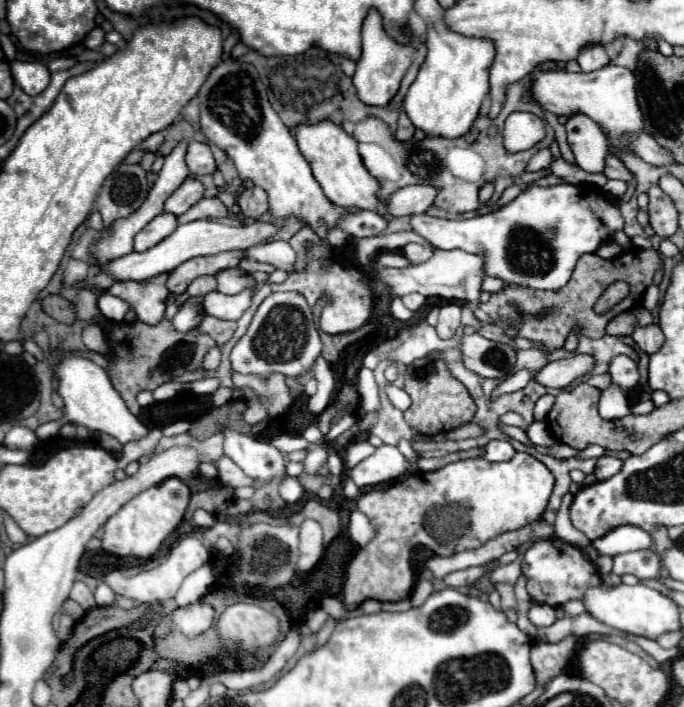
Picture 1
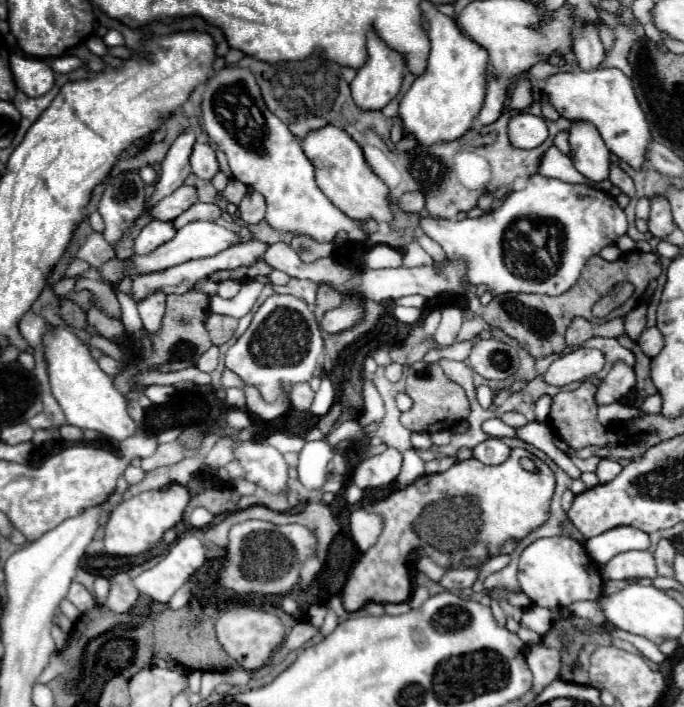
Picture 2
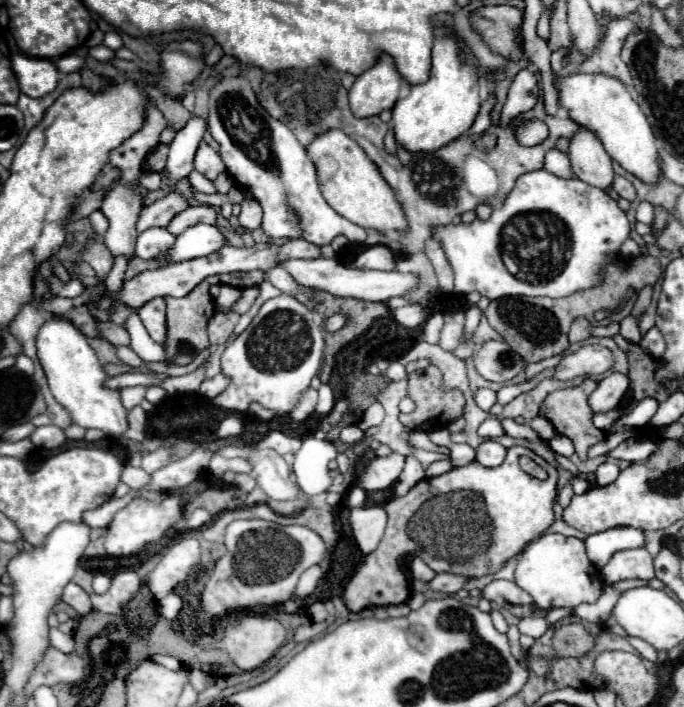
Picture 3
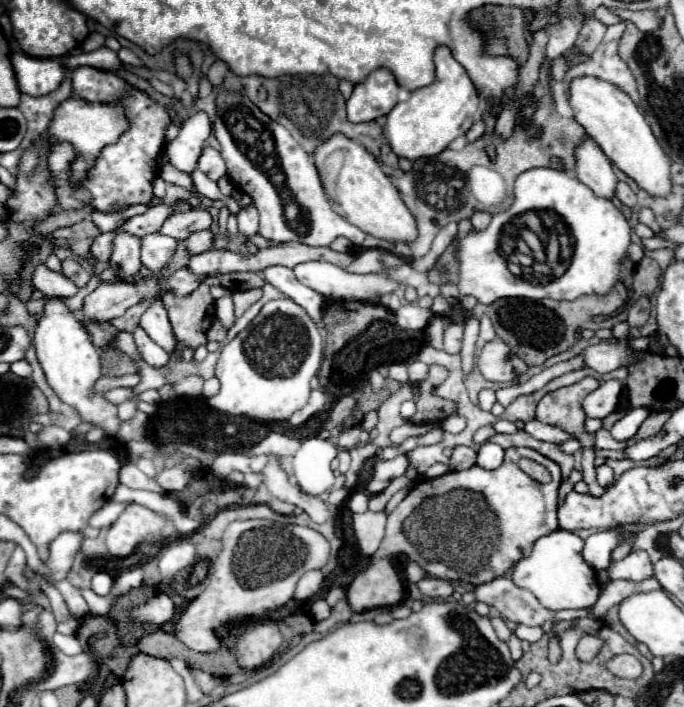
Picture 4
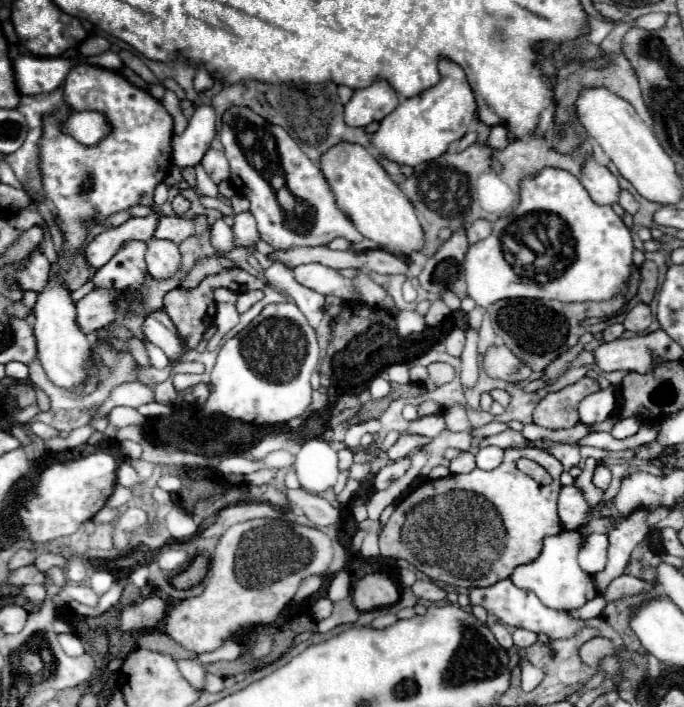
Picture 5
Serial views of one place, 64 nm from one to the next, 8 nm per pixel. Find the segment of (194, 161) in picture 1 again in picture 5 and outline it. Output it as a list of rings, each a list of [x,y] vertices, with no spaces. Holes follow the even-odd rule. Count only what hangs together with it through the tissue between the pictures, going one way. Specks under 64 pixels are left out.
[[[208,148],[208,152],[204,154],[200,164],[216,184],[220,184],[222,180],[226,180],[230,176],[230,168],[228,168],[228,160],[224,158],[224,152]]]

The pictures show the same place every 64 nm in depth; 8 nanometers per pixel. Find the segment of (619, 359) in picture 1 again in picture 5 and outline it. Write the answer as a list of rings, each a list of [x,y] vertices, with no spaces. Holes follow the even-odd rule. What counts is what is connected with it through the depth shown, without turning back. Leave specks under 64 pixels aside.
[[[610,384],[610,386],[606,386],[606,388],[602,388],[602,390],[586,396],[586,398],[580,402],[580,406],[578,406],[580,422],[598,424],[598,422],[606,420],[606,418],[612,414],[614,406],[616,406],[616,402],[614,402],[616,396],[614,396],[614,392],[616,392],[616,386]]]

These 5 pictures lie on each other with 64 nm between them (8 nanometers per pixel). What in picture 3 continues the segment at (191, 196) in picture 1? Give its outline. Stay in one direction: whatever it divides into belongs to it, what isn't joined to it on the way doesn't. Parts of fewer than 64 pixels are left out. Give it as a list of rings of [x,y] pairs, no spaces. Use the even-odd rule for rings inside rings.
[[[170,192],[168,196],[164,196],[162,200],[156,200],[150,206],[144,206],[144,210],[140,212],[138,218],[138,232],[144,232],[144,228],[152,228],[152,226],[168,226],[170,220],[180,214],[182,210],[188,208],[188,200],[184,194],[180,192]]]

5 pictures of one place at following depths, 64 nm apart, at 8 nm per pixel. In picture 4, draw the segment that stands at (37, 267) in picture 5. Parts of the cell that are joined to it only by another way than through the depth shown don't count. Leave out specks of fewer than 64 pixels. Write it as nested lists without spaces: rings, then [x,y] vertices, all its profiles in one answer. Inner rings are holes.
[[[44,264],[34,270],[34,286],[42,294],[54,296],[54,298],[70,298],[78,292],[78,286],[72,280],[64,278],[62,274],[50,272]]]

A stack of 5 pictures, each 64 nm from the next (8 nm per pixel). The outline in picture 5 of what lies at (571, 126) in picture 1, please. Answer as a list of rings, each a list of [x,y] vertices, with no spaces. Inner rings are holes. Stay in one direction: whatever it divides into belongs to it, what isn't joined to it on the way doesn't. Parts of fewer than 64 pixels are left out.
[[[590,154],[582,164],[582,186],[588,190],[590,198],[596,204],[614,204],[618,202],[620,184],[618,178],[608,170],[608,166],[600,164],[594,154]]]

